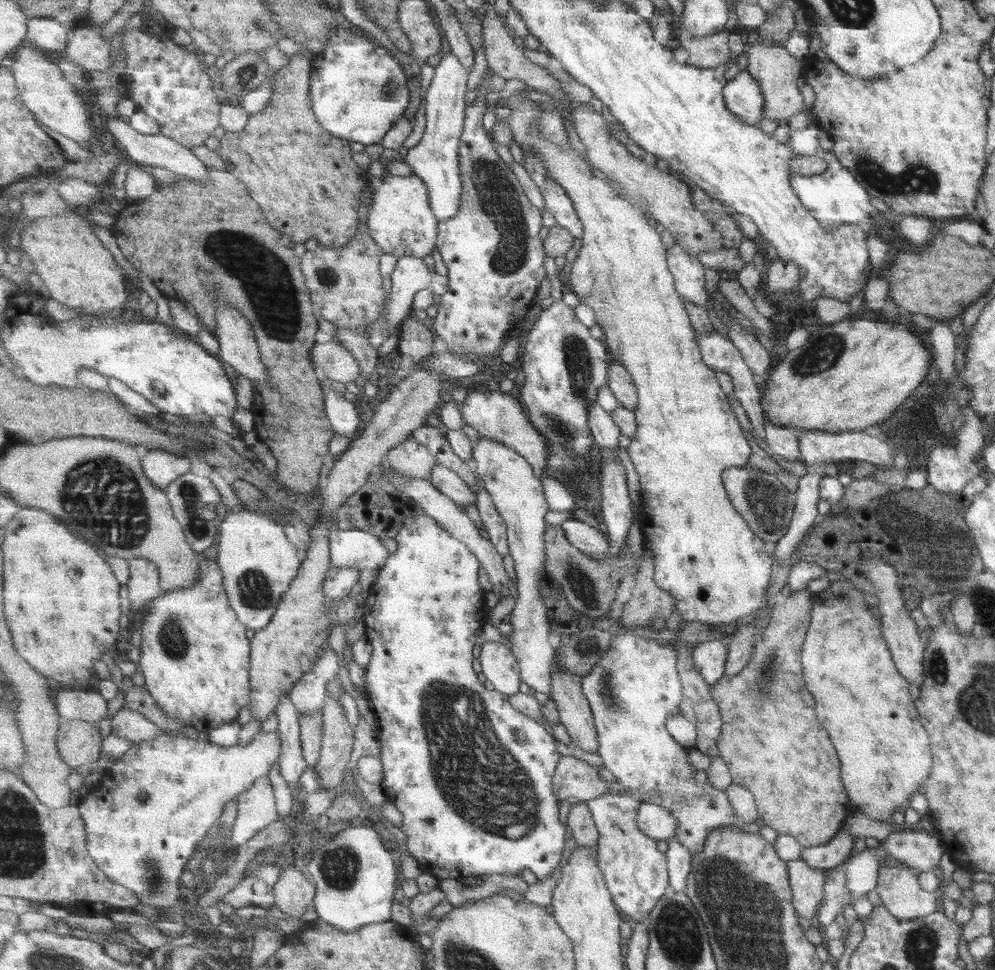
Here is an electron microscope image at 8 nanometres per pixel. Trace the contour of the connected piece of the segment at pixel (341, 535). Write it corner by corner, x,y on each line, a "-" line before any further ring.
335,526
330,532
332,564
347,568
380,569
389,558
378,536
359,530
342,531

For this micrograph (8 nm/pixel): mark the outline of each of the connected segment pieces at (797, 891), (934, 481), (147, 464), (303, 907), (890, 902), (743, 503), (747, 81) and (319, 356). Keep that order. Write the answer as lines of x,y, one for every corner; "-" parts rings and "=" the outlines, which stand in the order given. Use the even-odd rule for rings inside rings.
801,859
788,860
786,869
792,894
791,906
796,916
814,922
822,900
823,870
811,868
=
935,446
924,463
928,484
940,493
961,493
962,488
979,474
974,464
965,465
957,459
954,448
=
148,450
142,458
142,463
145,476
164,491
179,476
191,471
188,458
166,450
=
296,867
283,871
274,886
275,905
291,917
301,918
309,907
313,907
316,894
317,884
=
879,867
874,889
881,904
895,918
919,918
937,909
935,896
925,892
919,886
918,877
905,867
=
730,467
722,470
720,475
731,506
743,517
755,536
768,547
781,539
792,517
794,494
788,493
773,474
759,469
=
739,71
722,88
722,96
727,99
727,108
745,124
759,126
763,118
763,97
757,81
747,72
=
331,339
324,343
317,343
310,350
310,357
317,370
322,368
324,374
331,380
347,384
362,383
362,372
358,360
341,342

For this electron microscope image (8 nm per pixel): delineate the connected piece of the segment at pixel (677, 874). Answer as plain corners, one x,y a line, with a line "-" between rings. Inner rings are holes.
676,838
666,840
667,872
669,885
673,891
685,893
689,884
689,874
693,870
692,852

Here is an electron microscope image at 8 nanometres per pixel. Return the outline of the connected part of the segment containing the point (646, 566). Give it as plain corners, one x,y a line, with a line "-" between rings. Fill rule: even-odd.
650,550
643,552
638,567
633,577
632,597
624,604
620,623
624,626
651,626
658,614
669,620
678,606
675,598
656,583
656,564

